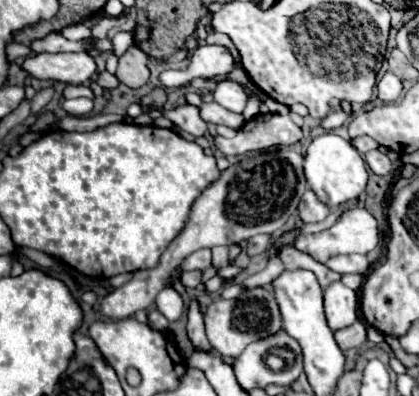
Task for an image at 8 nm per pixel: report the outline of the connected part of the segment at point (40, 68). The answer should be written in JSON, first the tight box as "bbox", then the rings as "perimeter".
{"bbox":[21,52,97,84],"perimeter":[[[41,52],[27,56],[21,68],[39,80],[57,80],[67,84],[87,84],[89,78],[97,72],[95,60],[85,52]]]}

